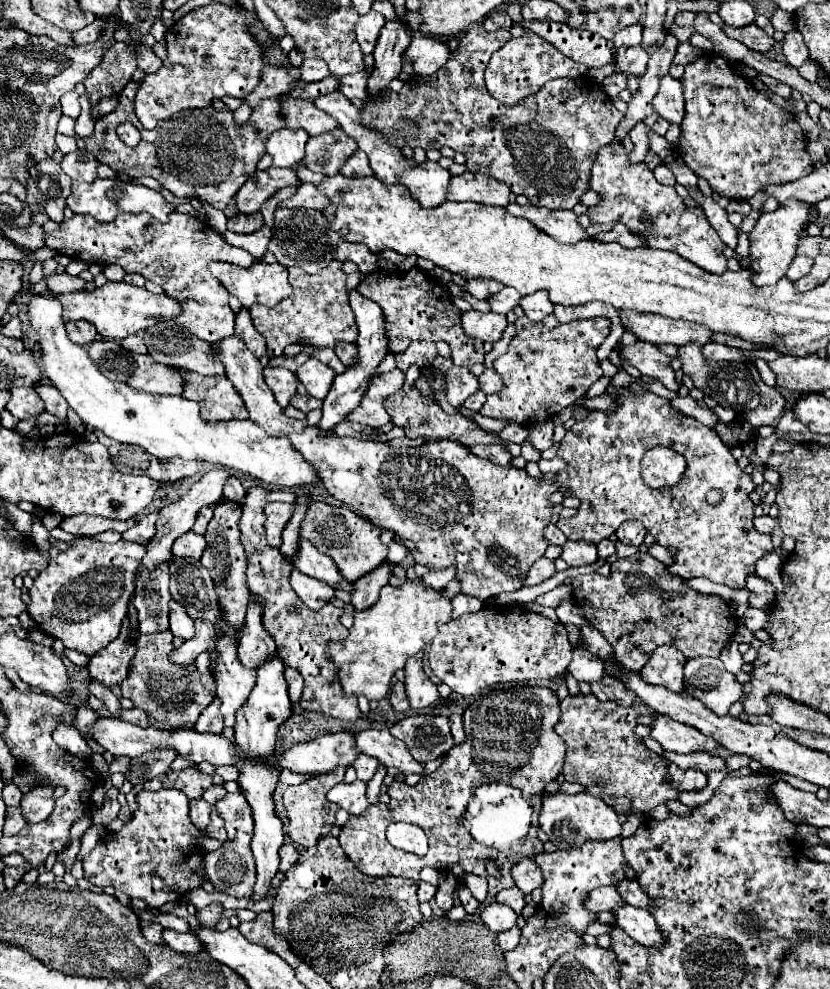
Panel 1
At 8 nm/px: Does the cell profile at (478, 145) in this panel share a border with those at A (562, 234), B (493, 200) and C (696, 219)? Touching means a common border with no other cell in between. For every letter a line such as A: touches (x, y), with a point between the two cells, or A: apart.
A: touches (548, 207)
B: touches (491, 177)
C: touches (592, 161)

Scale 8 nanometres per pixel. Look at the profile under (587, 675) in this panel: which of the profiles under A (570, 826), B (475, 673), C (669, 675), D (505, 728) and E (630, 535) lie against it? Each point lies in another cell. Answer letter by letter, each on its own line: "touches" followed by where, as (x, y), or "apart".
A: apart
B: touches (570, 661)
C: apart
D: apart
E: apart

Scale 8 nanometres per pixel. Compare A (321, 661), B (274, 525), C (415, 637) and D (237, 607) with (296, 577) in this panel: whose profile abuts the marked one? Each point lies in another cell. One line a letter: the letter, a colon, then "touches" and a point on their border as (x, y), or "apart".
A: touches (301, 598)
B: apart
C: apart
D: apart

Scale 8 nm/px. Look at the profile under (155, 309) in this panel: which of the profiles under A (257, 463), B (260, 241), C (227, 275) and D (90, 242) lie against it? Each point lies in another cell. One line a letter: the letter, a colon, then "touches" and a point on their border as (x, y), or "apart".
A: touches (62, 307)
B: apart
C: apart
D: touches (175, 299)

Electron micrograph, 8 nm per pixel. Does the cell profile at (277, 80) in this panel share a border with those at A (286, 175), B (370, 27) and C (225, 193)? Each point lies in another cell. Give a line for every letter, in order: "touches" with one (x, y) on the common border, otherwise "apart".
A: apart
B: apart
C: touches (267, 98)

